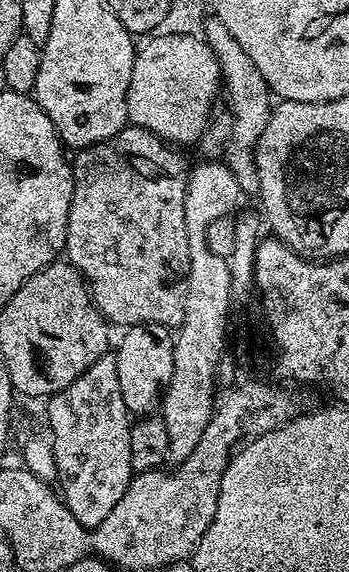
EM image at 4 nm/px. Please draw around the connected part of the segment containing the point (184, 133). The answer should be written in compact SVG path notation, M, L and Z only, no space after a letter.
M161 34L150 37L145 47L138 49L133 56L131 68L131 84L127 88L127 112L129 122L149 130L155 136L164 138L170 144L185 148L188 142L197 142L201 133L206 133L210 125L209 113L213 110L213 101L217 98L217 85L222 85L223 79L220 64L213 55L213 50L200 36L178 34Z

